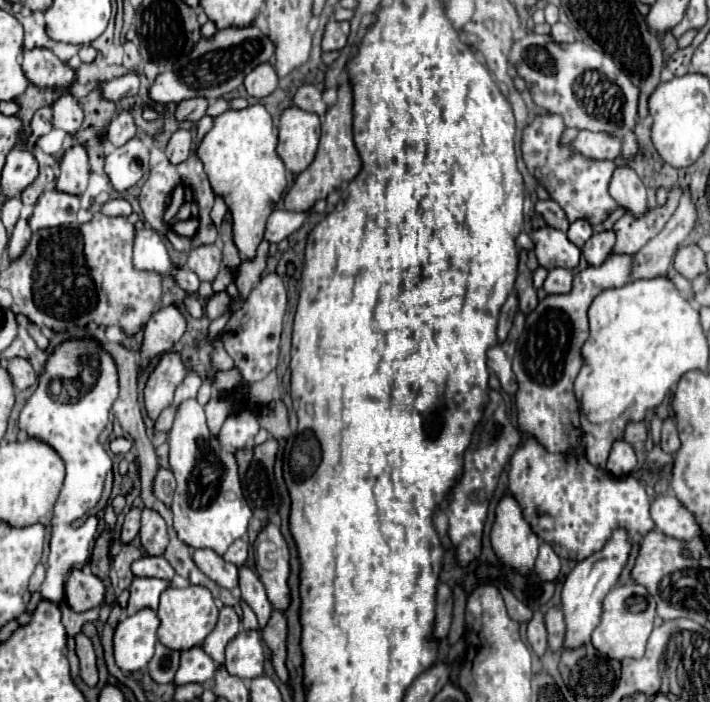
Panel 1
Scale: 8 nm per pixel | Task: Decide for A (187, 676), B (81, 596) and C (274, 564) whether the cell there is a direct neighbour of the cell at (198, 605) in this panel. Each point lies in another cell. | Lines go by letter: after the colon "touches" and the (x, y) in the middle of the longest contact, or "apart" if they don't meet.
A: touches (191, 647)
B: apart
C: apart

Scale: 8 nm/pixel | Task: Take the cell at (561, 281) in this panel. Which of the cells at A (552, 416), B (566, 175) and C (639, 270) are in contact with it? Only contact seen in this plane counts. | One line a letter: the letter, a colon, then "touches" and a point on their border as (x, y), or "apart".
A: touches (564, 292)
B: apart
C: apart

